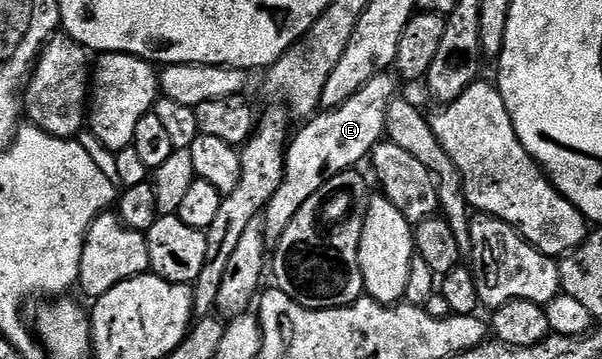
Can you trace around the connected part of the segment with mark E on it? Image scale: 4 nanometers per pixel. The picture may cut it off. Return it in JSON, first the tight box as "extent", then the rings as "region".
{"extent":[264,72,399,246],"region":[[[384,72],[368,79],[368,83],[364,83],[364,87],[360,87],[360,91],[356,91],[348,103],[319,112],[303,124],[306,126],[299,133],[297,130],[289,138],[284,179],[280,187],[276,187],[276,195],[272,195],[264,210],[267,246],[278,244],[284,231],[288,231],[288,223],[296,219],[296,211],[300,211],[300,207],[308,203],[308,199],[312,199],[312,195],[320,191],[328,179],[353,170],[365,157],[367,160],[373,154],[375,145],[383,140],[390,106],[395,100],[394,92],[399,85],[390,76],[389,72]]]}

